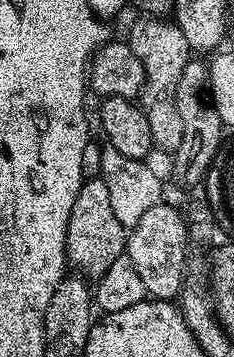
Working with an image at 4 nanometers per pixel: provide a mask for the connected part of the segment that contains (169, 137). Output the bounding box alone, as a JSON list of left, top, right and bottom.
[128,17,192,153]

